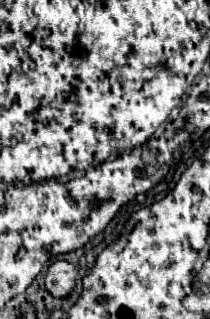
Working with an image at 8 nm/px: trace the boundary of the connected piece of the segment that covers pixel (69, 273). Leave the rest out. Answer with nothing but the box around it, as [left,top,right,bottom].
[45,260,77,298]

